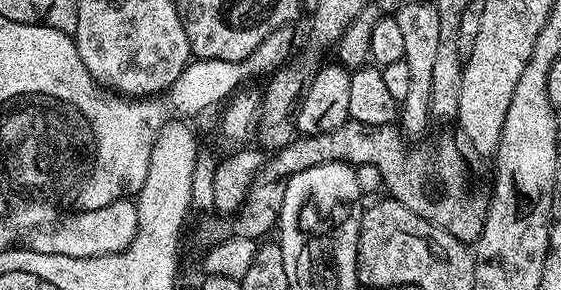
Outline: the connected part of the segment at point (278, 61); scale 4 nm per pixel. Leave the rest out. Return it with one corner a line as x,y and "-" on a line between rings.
280,27
275,33
271,33
241,63
231,61
219,61
218,59
198,59
194,58
187,66
185,72
169,86
167,98
169,103
178,111
178,116
197,115
200,111
205,111
208,107
213,107
217,102
228,100
242,86
241,83
248,75
268,76
274,69
280,68
286,62
285,57
293,47
293,35
289,27

